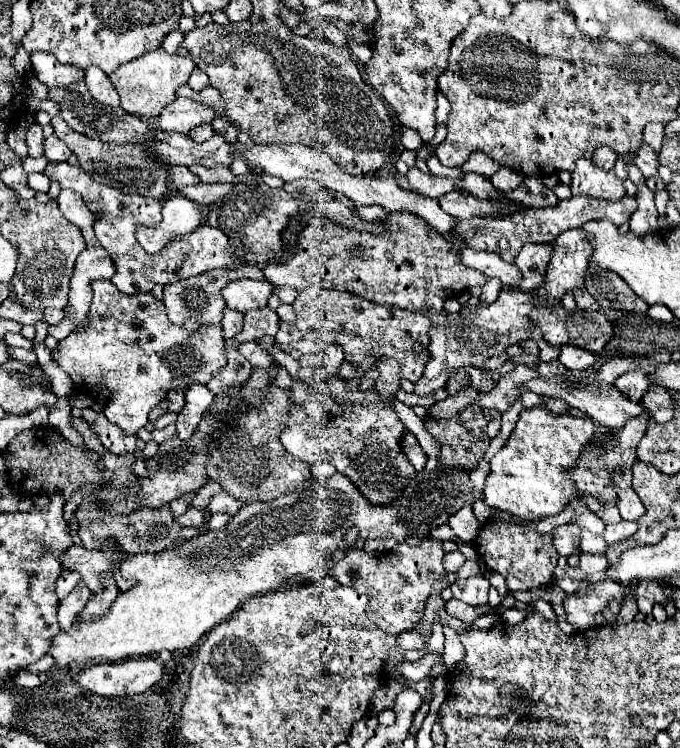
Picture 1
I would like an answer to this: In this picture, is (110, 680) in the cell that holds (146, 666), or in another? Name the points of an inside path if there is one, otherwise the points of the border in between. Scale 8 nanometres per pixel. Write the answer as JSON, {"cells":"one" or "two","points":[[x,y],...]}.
{"cells":"one","points":[[127,674]]}

